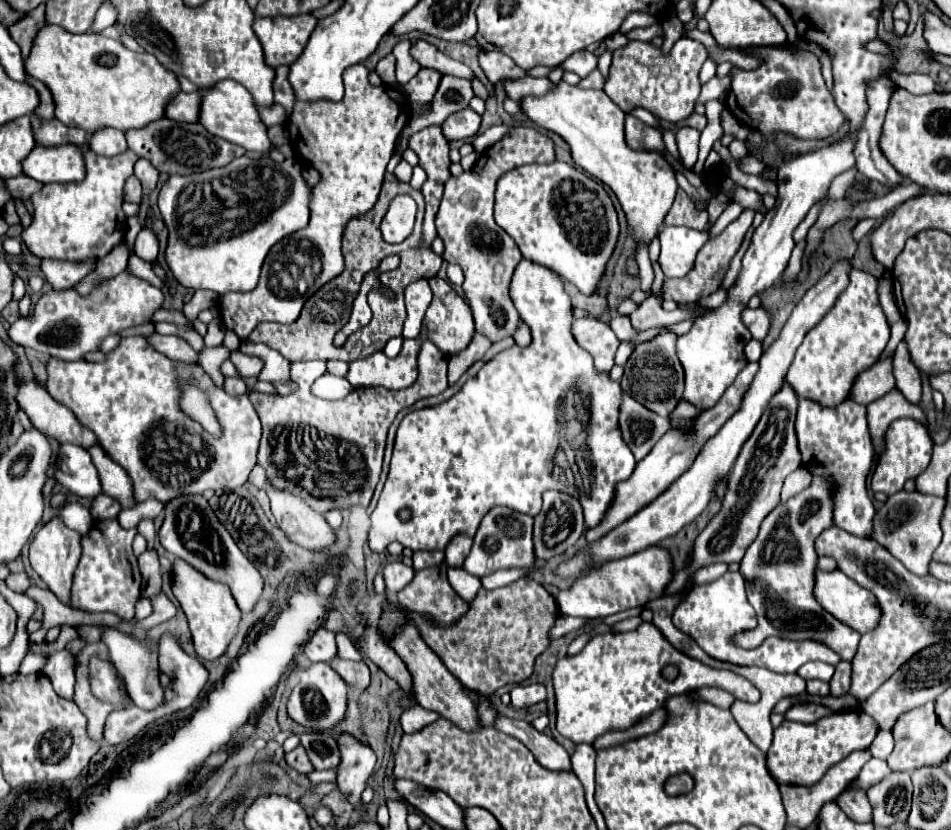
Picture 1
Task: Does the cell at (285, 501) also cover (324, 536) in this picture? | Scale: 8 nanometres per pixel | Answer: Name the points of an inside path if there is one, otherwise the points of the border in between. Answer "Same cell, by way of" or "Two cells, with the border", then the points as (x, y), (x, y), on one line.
Same cell, by way of (303, 523)

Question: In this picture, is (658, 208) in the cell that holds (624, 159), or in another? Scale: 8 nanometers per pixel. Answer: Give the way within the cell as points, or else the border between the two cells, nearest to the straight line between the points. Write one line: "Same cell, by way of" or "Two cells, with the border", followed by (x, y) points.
Same cell, by way of (635, 184)

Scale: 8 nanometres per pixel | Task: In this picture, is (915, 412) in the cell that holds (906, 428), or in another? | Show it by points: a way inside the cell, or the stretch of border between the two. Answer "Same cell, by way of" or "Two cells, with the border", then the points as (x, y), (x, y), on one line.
Two cells, with the border (877, 457), (882, 452), (885, 431), (894, 420), (910, 417), (921, 421), (927, 427)

